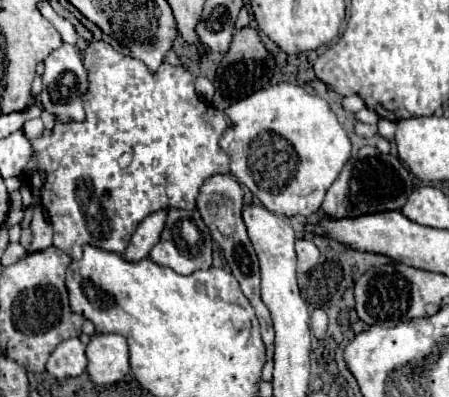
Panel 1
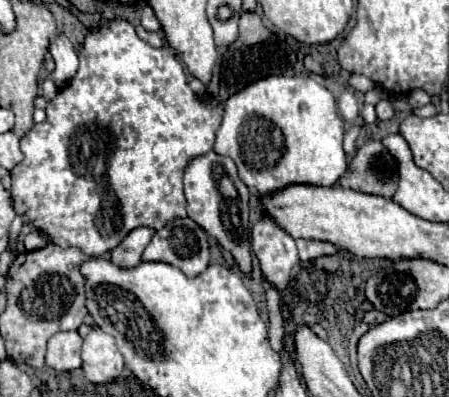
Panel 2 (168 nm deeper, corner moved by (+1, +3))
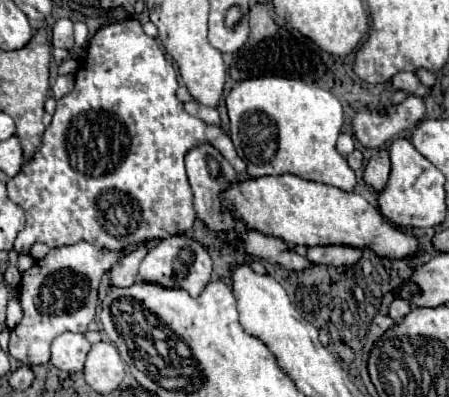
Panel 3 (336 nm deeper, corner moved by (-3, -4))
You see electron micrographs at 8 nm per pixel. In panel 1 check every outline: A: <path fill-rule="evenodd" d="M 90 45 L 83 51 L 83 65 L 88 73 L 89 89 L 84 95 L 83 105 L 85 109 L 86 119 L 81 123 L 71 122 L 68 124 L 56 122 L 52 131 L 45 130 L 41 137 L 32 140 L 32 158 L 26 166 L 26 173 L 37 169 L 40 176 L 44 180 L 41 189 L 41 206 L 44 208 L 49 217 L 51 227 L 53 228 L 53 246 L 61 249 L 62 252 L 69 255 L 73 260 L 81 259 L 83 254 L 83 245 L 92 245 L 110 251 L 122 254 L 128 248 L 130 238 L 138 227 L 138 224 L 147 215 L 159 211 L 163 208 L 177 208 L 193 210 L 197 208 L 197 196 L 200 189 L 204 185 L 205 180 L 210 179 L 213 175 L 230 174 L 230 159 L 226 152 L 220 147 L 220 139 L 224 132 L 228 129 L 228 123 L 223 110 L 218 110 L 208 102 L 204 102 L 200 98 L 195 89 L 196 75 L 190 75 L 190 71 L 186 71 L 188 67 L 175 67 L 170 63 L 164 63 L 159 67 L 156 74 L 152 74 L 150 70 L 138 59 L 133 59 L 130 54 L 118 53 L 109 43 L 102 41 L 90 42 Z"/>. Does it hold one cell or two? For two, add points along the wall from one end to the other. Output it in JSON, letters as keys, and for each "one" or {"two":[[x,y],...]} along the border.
{"A":"one"}

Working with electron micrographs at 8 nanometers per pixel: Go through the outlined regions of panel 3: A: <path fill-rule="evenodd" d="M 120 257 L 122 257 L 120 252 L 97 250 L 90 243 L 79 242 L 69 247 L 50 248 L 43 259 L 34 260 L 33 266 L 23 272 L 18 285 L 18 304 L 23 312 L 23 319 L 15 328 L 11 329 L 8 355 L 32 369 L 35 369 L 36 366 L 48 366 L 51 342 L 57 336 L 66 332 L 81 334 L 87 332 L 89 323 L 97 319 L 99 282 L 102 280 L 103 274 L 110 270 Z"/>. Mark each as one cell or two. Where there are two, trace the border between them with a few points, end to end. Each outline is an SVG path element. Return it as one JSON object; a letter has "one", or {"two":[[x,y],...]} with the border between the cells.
{"A":"one"}

